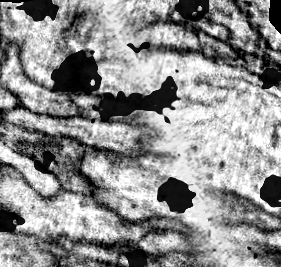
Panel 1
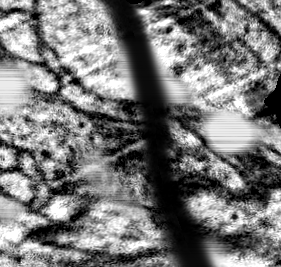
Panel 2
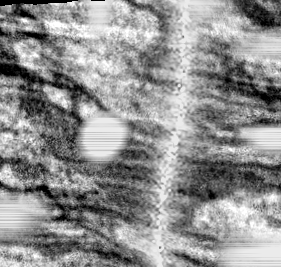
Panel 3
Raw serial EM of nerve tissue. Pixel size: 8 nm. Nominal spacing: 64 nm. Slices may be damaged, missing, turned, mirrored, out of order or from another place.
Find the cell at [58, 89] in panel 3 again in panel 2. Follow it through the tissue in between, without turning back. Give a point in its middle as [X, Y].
[37, 77]

